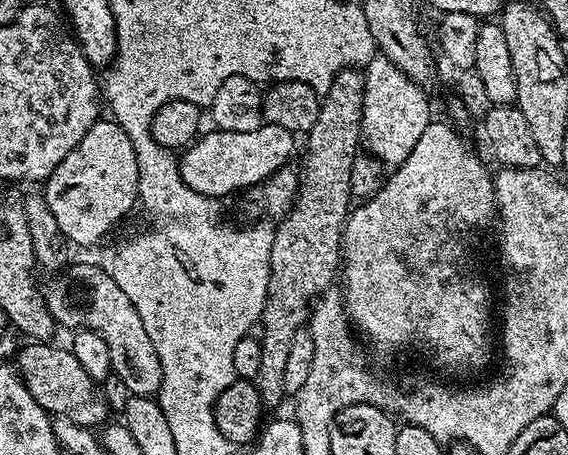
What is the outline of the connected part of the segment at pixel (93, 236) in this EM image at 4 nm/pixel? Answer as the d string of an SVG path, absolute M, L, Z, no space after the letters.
M100 120L81 136L81 144L57 164L45 183L45 197L68 243L95 246L134 206L139 197L139 165L129 136L113 120Z

